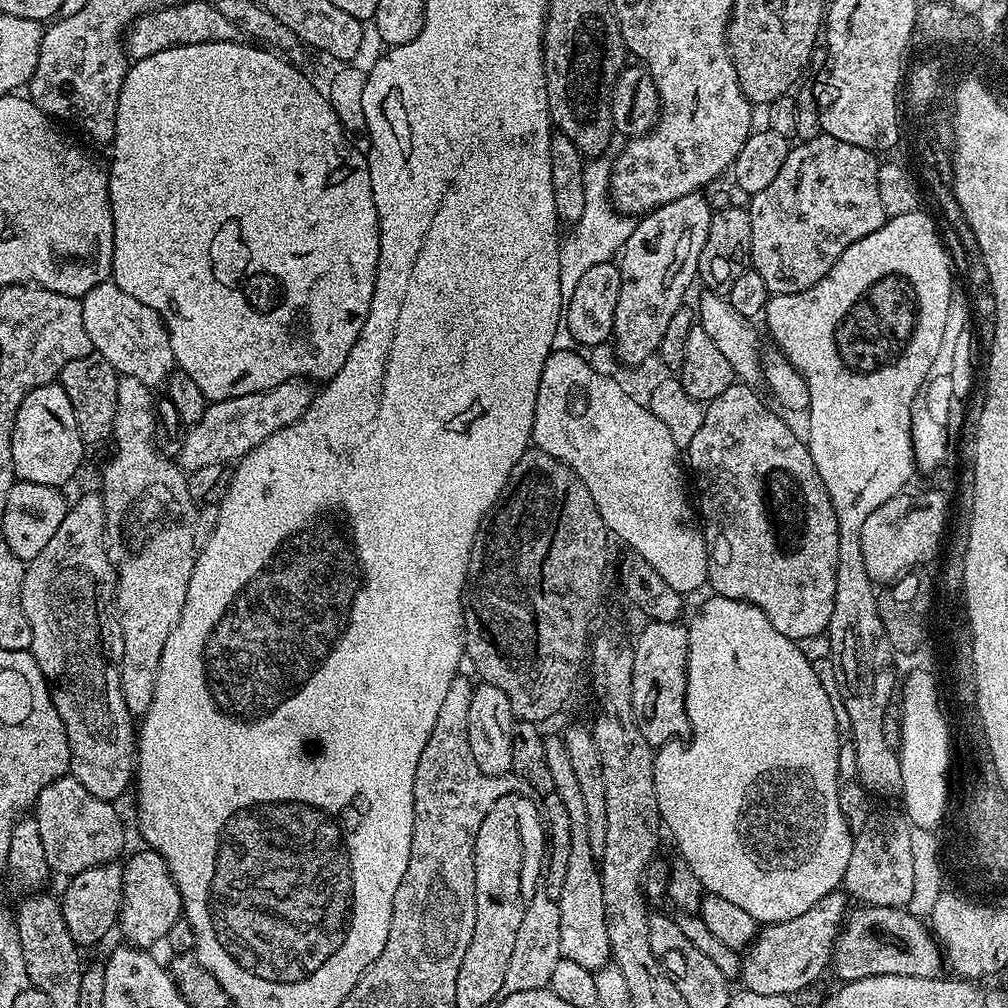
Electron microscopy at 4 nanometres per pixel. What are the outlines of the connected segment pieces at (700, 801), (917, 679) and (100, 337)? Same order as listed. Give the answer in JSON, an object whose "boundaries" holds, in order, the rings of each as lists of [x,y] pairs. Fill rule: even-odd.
{"boundaries":[[[[715,594],[696,612],[692,621],[687,621],[688,630],[688,669],[686,670],[686,714],[690,735],[687,739],[671,740],[669,744],[659,745],[654,762],[654,790],[658,798],[658,810],[665,829],[672,831],[676,839],[679,859],[687,862],[690,870],[702,882],[705,893],[726,898],[734,902],[750,918],[761,925],[786,922],[806,914],[814,902],[826,894],[837,891],[843,885],[846,866],[849,865],[853,842],[853,832],[848,829],[848,820],[840,805],[840,736],[842,729],[834,718],[834,706],[830,706],[830,697],[824,689],[824,683],[818,678],[813,661],[804,657],[799,643],[786,634],[774,630],[770,618],[758,610],[758,606],[747,604],[744,600],[735,600]]],[[[919,668],[912,669],[905,682],[903,679],[901,690],[902,697],[898,700],[901,706],[901,722],[897,756],[902,775],[902,810],[913,827],[934,830],[938,828],[948,800],[950,724],[943,719],[943,712],[937,709],[939,702],[934,694],[932,680]]],[[[111,282],[94,286],[80,300],[82,306],[82,322],[86,325],[86,334],[90,334],[95,355],[106,358],[112,371],[120,376],[138,378],[150,390],[163,385],[176,368],[174,350],[170,346],[168,330],[164,321],[150,310],[150,306],[142,306],[138,298],[130,298],[126,290],[122,290]]]]}

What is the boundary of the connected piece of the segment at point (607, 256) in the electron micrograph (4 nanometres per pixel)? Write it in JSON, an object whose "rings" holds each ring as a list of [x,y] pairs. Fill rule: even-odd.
{"rings":[[[592,158],[584,165],[585,176],[585,198],[588,208],[584,217],[577,220],[573,225],[574,234],[565,235],[560,241],[560,257],[558,258],[558,282],[562,290],[562,302],[565,306],[570,302],[574,294],[574,289],[578,286],[578,281],[582,279],[582,274],[590,270],[593,266],[598,266],[598,262],[612,260],[623,249],[624,244],[630,238],[634,227],[633,217],[610,208],[603,218],[595,218],[596,214],[592,207],[600,205],[608,198],[608,183],[610,177],[610,164],[604,158]]]}

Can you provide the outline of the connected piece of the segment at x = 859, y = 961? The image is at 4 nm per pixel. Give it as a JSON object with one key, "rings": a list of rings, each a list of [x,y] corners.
{"rings":[[[856,906],[849,911],[844,927],[841,928],[836,945],[832,951],[831,971],[836,971],[837,981],[847,982],[858,978],[874,978],[878,974],[902,974],[903,976],[940,976],[940,960],[942,964],[942,949],[929,925],[921,917],[912,915],[903,907],[881,908],[871,906]]]}

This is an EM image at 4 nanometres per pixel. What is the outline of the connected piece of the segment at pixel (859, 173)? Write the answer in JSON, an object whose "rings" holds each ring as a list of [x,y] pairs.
{"rings":[[[815,134],[800,145],[789,147],[782,170],[766,190],[758,190],[747,201],[750,218],[750,246],[752,262],[750,267],[762,274],[769,293],[778,296],[793,296],[802,290],[810,290],[842,258],[842,254],[854,242],[874,234],[884,225],[885,215],[882,201],[878,198],[878,170],[881,161],[877,153],[868,152],[862,146],[850,146],[850,142],[838,142],[823,134]]]}

